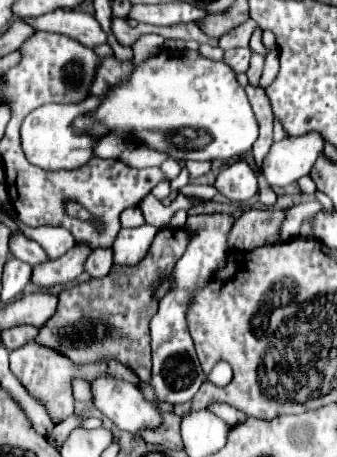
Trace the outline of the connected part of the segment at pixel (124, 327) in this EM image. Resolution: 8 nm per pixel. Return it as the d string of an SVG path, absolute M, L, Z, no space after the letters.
M184 228L158 230L146 256L138 264L114 264L108 276L76 284L64 292L64 298L60 292L58 310L44 326L38 328L36 342L60 352L72 362L98 362L102 358L112 358L120 364L124 362L124 366L136 372L140 380L148 380L152 368L148 324L158 310L158 302L152 294L184 254L188 238L190 236Z

